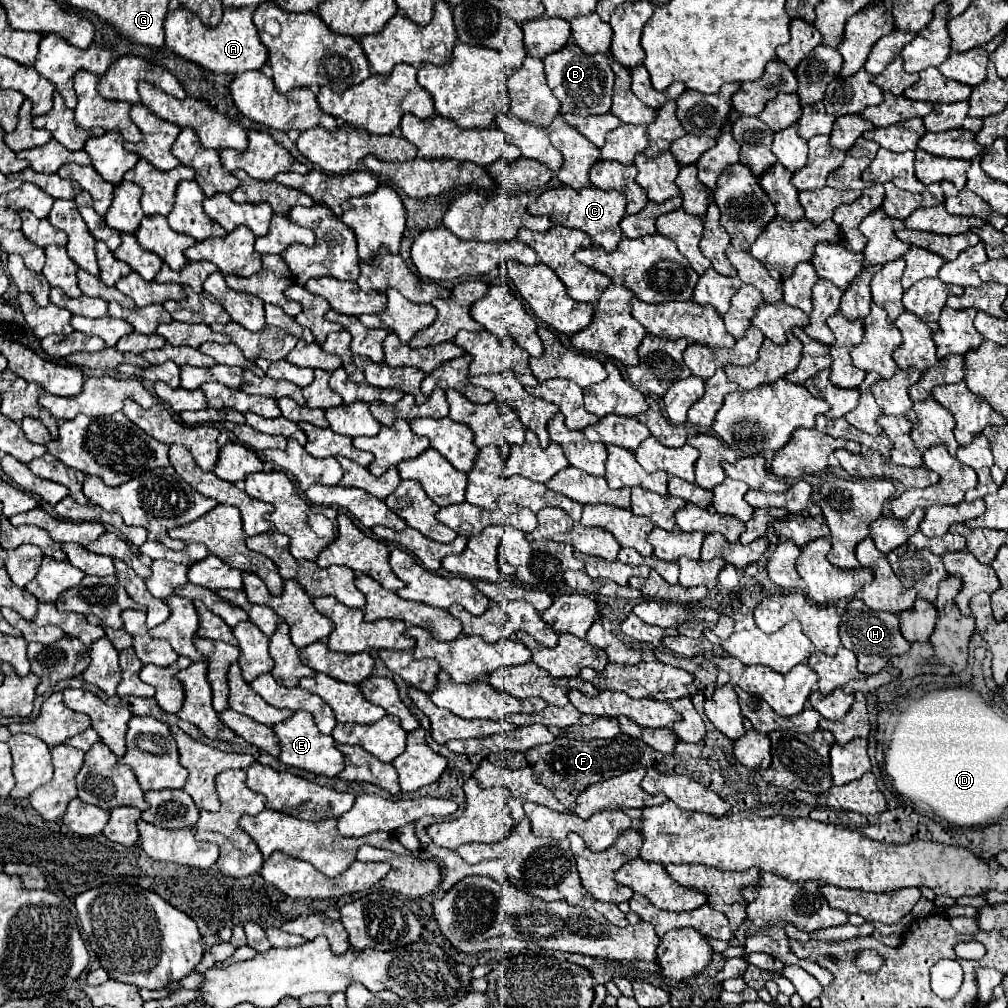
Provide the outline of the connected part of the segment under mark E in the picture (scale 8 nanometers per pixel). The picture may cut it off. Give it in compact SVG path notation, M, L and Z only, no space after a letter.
M294 711L290 719L278 723L272 727L274 735L280 741L280 761L290 765L290 767L298 767L298 769L306 769L318 775L326 775L326 777L336 777L342 767L344 767L344 755L336 749L334 739L330 735L322 735L314 723L314 717L306 711Z

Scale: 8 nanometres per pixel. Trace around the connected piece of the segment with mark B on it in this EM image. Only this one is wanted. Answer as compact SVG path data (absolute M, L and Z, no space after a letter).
M566 43L556 53L544 57L546 65L546 81L552 89L554 97L560 101L560 111L574 113L574 115L602 115L610 111L612 105L612 87L614 87L614 73L608 63L608 55L586 55L574 43Z

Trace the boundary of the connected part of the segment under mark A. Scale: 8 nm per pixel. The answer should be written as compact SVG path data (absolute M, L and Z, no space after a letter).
M180 5L176 11L170 11L166 15L164 31L166 31L166 45L170 47L170 51L202 65L212 73L238 75L244 71L260 69L268 59L268 51L258 37L258 31L252 23L252 11L248 9L226 9L222 21L216 27L208 27L200 23L200 19L192 11Z

